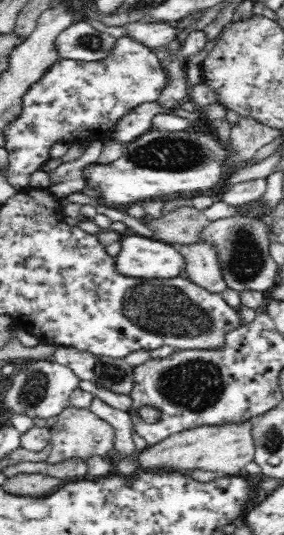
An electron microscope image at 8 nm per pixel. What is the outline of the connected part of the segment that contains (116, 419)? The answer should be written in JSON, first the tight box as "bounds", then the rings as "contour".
{"bounds":[89,398,141,477],"contour":[[[97,398],[92,400],[89,409],[108,422],[113,430],[113,448],[121,452],[118,462],[118,476],[134,477],[140,475],[141,471],[133,465],[134,456],[137,452],[134,450],[134,440],[132,439],[133,422],[128,411],[116,410],[107,404],[104,404]]]}

